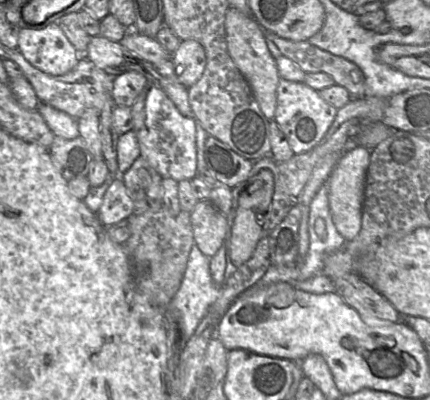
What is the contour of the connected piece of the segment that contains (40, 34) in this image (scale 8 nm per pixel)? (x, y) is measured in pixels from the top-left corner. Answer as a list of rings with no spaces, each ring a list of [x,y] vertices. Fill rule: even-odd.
[[[57,22],[41,29],[21,28],[17,48],[32,66],[53,76],[69,72],[82,58]]]

